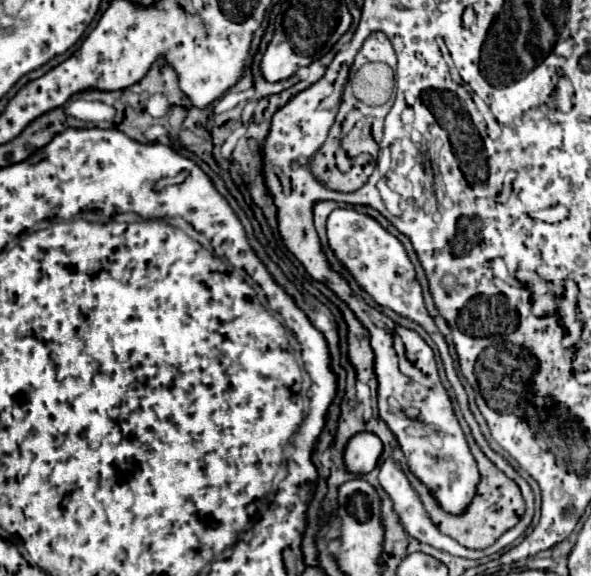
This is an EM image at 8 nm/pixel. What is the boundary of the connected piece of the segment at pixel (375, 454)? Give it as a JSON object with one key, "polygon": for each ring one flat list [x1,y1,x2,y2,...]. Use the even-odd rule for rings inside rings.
{"polygon":[[358,433,354,435,344,451,346,469,354,473,368,473,378,465,378,459,382,455,382,441,374,433]]}

